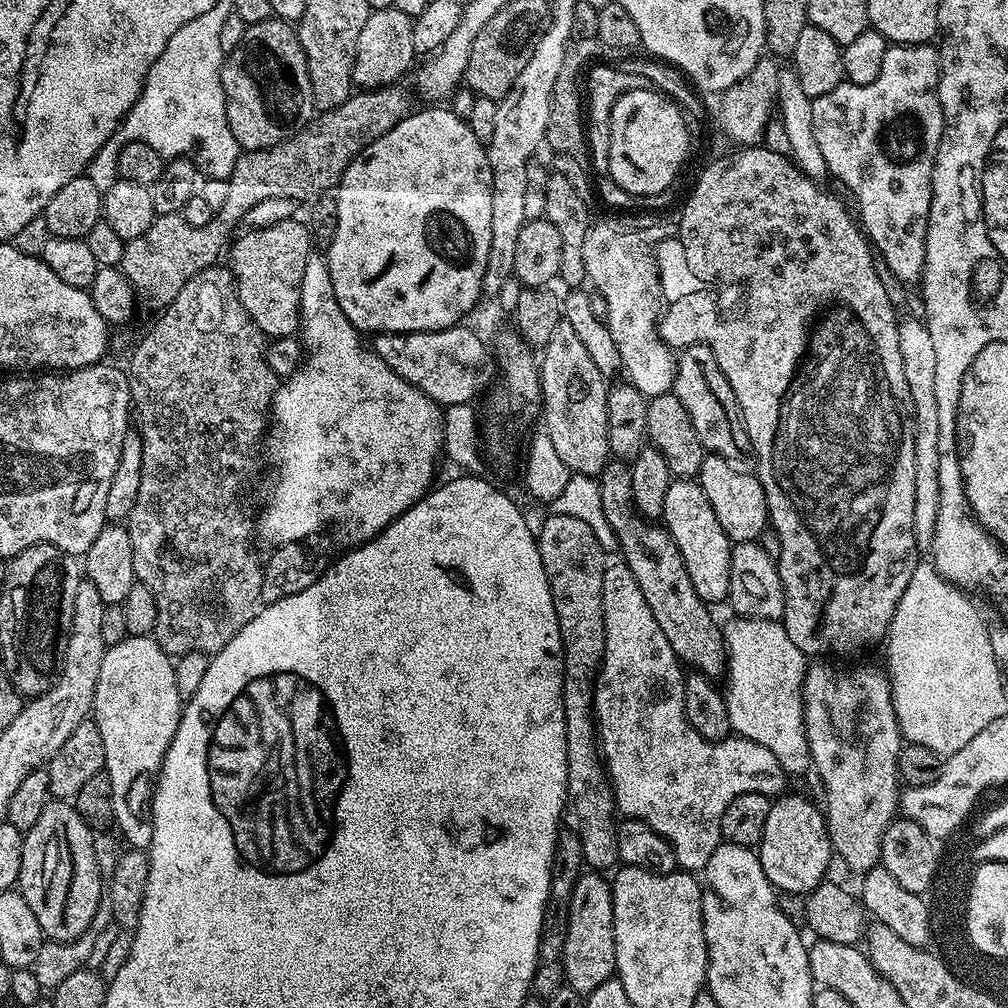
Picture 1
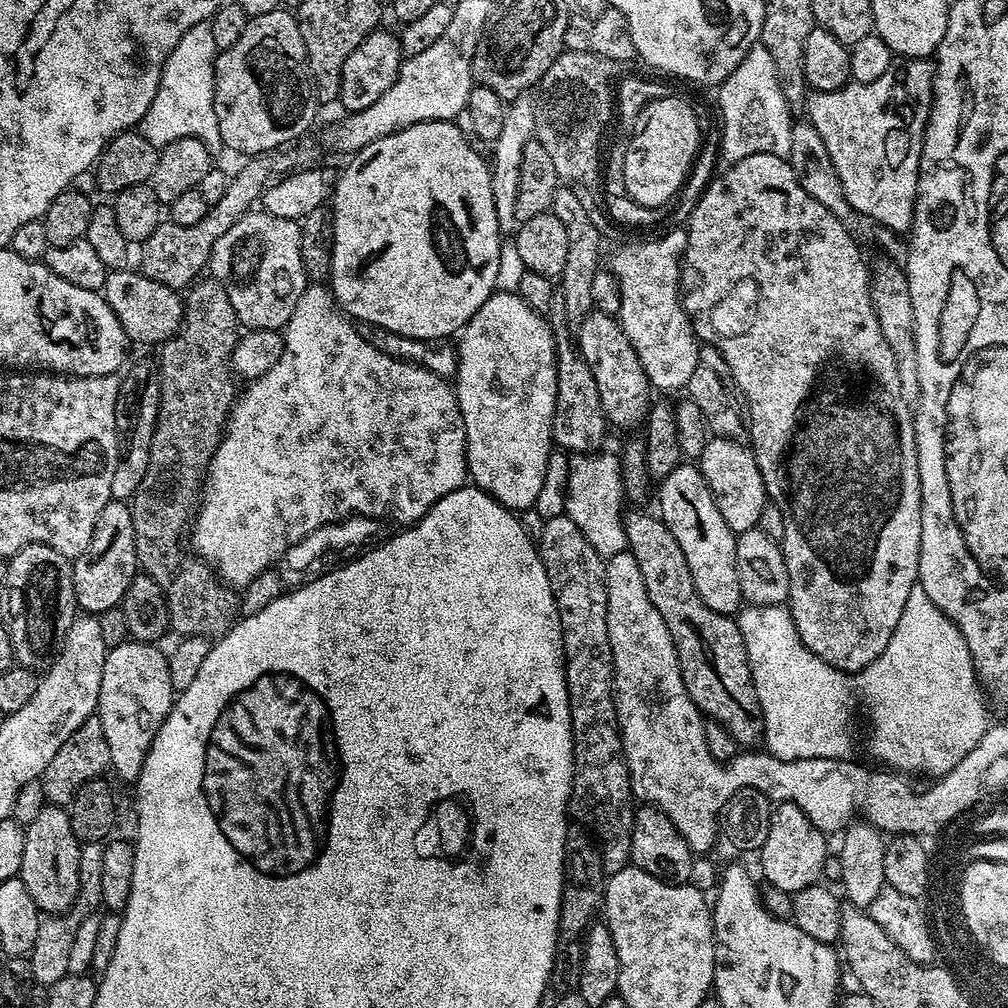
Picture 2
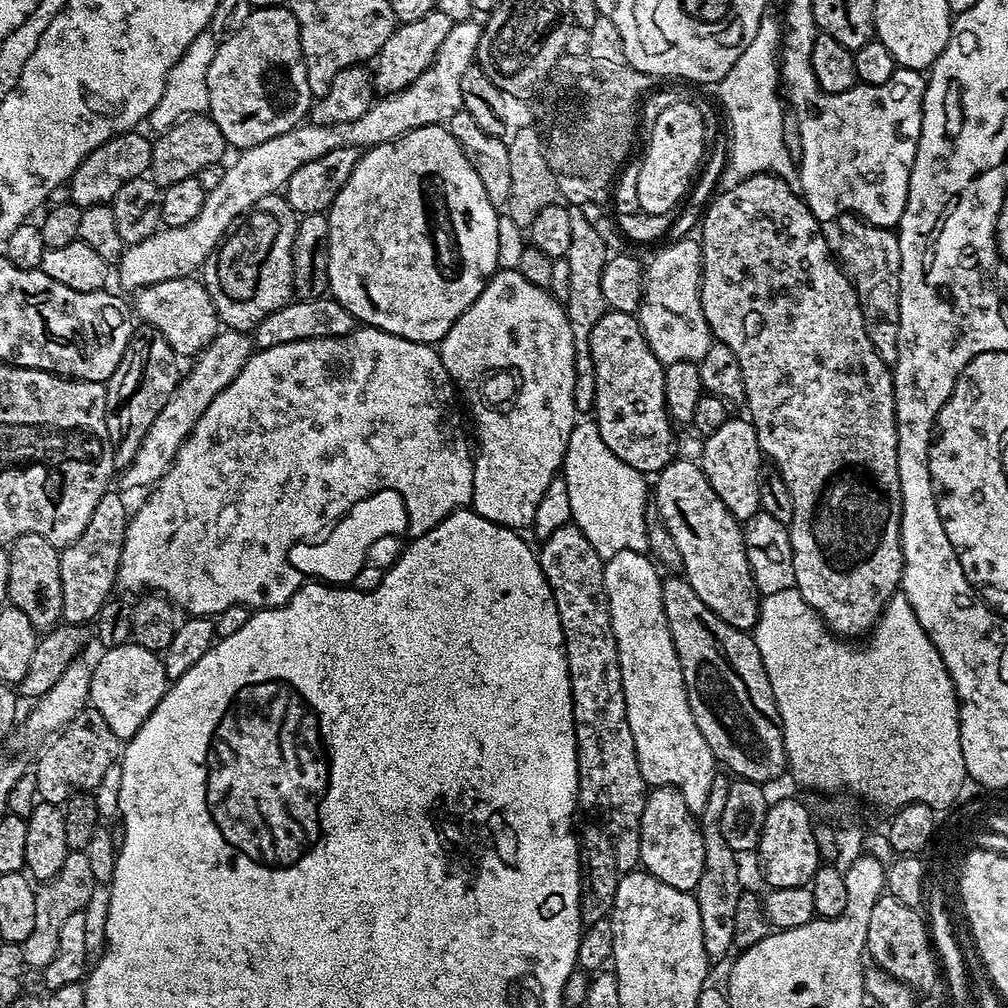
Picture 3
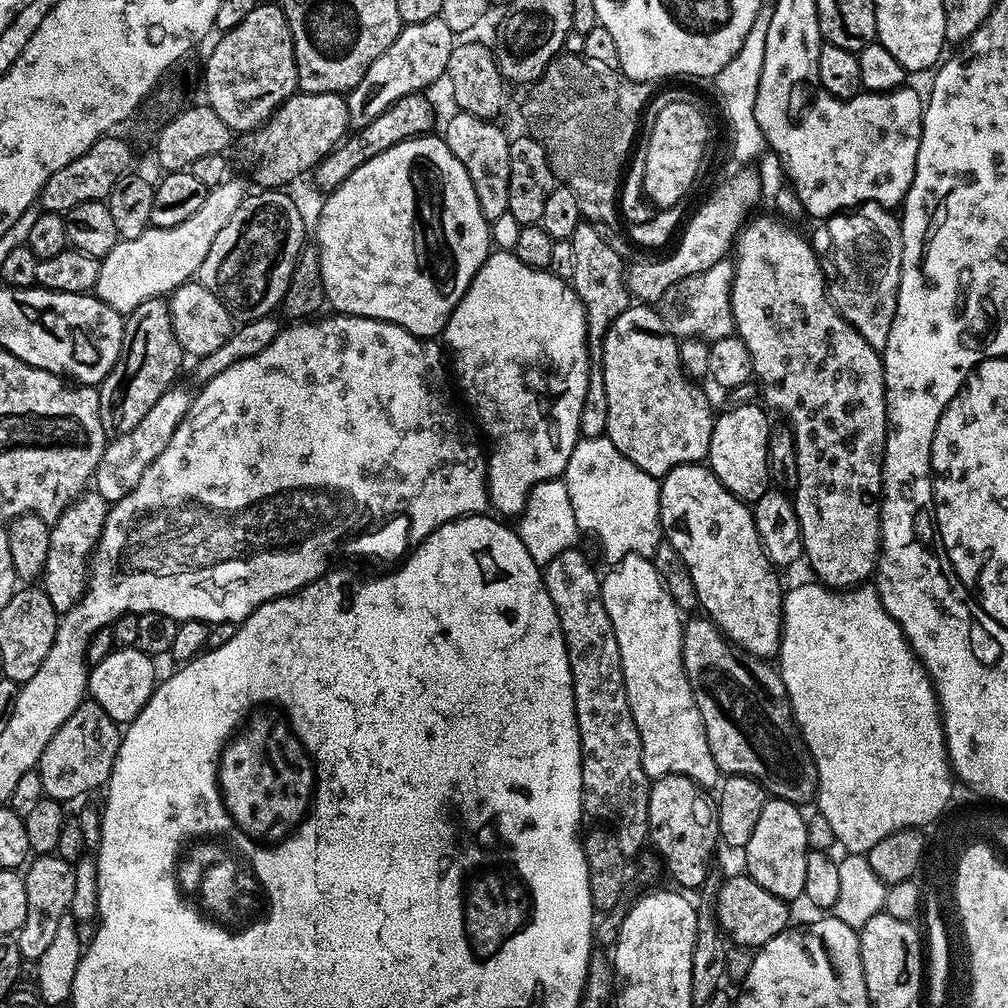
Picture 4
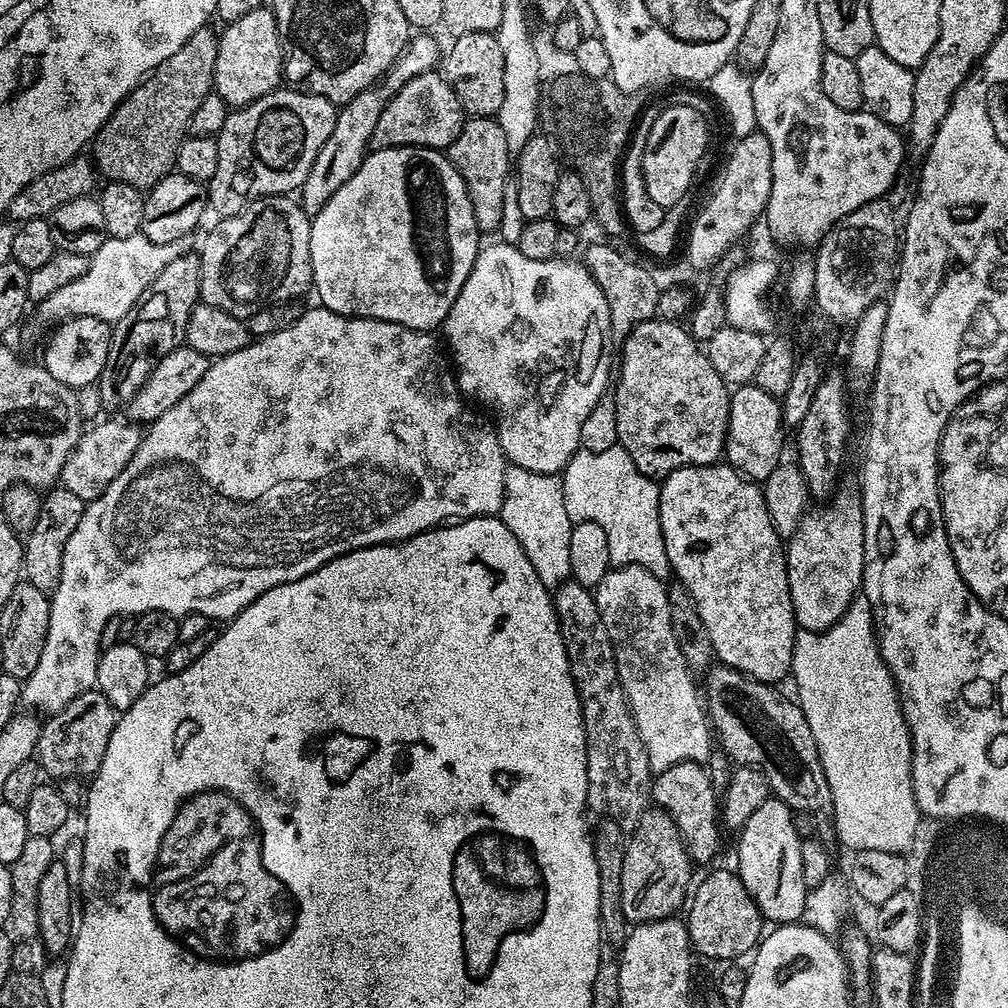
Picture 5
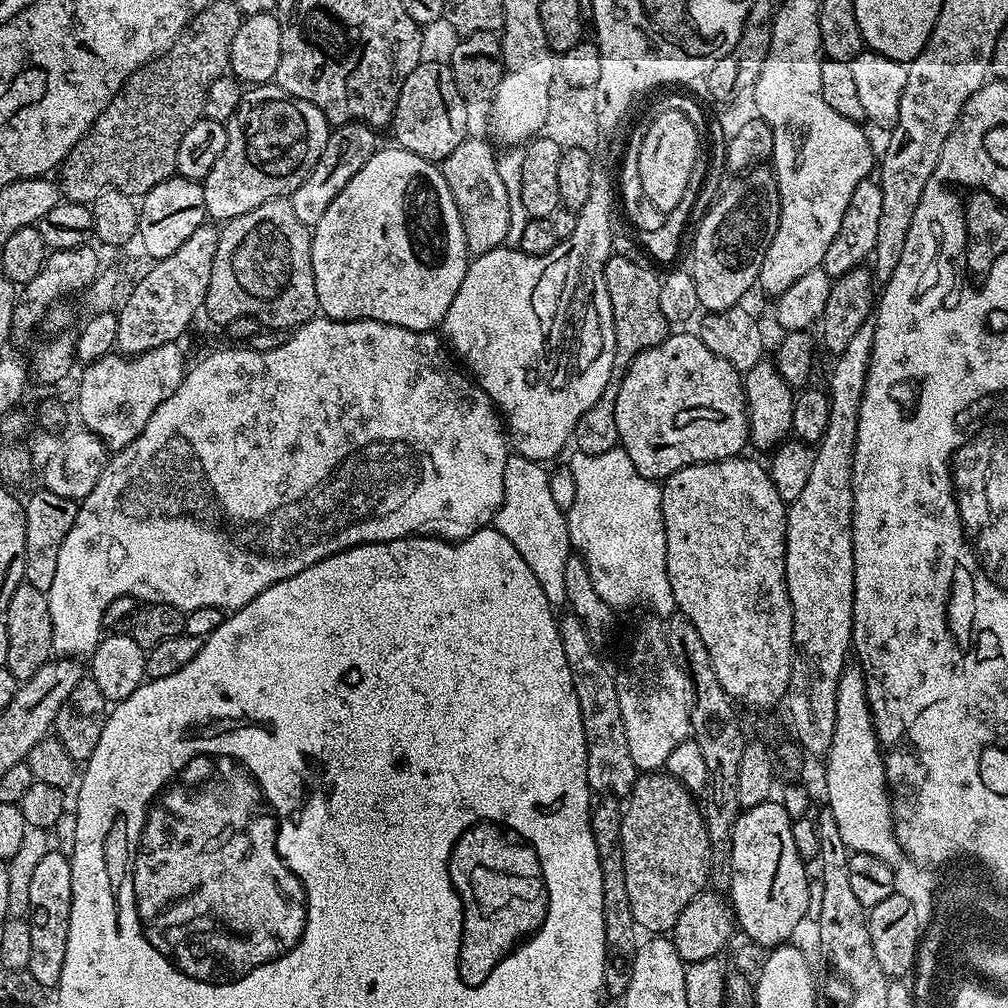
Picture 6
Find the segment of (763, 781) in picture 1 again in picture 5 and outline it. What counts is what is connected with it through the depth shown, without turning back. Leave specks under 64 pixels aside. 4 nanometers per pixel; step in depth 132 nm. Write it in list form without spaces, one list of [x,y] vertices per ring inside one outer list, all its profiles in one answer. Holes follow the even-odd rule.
[[[622,564],[609,568],[594,587],[594,595],[598,614],[602,614],[606,634],[612,643],[618,678],[624,687],[628,704],[632,707],[632,717],[638,726],[638,734],[642,734],[652,773],[670,770],[670,766],[687,760],[707,761],[714,751],[714,736],[710,731],[710,721],[698,691],[697,681],[696,684],[692,681],[693,673],[686,666],[686,658],[682,658],[682,650],[678,650],[674,626],[670,626],[670,602],[665,581],[650,574],[650,570],[640,564]]]

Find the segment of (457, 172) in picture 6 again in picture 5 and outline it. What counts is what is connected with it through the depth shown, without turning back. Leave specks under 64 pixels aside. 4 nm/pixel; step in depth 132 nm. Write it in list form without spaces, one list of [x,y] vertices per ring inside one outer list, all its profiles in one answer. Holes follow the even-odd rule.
[[[490,116],[465,119],[458,138],[454,138],[446,155],[466,186],[477,228],[484,234],[495,233],[502,222],[505,181],[510,176],[510,153],[502,126],[496,118]]]

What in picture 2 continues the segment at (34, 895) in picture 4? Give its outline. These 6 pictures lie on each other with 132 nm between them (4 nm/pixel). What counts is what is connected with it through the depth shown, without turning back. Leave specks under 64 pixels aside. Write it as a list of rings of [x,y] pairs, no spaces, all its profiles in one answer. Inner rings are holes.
[[[84,842],[80,846],[78,858],[78,882],[80,889],[72,907],[66,912],[48,914],[41,919],[38,926],[38,938],[34,942],[32,951],[27,957],[28,965],[32,971],[32,979],[37,985],[50,986],[58,982],[64,976],[69,975],[69,955],[73,949],[75,935],[87,916],[99,913],[103,905],[101,879],[102,879],[102,856],[104,844],[100,842]]]

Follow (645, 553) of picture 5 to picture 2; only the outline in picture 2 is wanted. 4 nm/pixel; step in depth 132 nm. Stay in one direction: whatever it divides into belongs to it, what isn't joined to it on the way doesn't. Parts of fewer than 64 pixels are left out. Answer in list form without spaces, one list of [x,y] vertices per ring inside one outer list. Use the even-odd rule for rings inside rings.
[[[593,450],[573,455],[568,462],[568,493],[565,513],[586,534],[586,542],[605,558],[625,551],[628,546],[624,518],[626,501],[620,477],[619,455],[605,450]]]

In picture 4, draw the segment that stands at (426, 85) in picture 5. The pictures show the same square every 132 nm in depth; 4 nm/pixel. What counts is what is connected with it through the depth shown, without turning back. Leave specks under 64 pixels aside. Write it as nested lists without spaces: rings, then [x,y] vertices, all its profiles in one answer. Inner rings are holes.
[[[417,94],[394,102],[394,106],[382,110],[382,114],[374,118],[374,122],[355,129],[345,136],[327,156],[323,156],[320,163],[310,172],[310,177],[312,176],[313,182],[321,188],[321,193],[327,194],[342,186],[342,182],[346,182],[346,178],[350,178],[350,174],[354,174],[358,166],[366,166],[370,158],[378,158],[378,154],[390,150],[390,146],[398,146],[398,142],[413,140],[415,136],[429,135],[433,131],[432,104],[426,97],[427,95]]]

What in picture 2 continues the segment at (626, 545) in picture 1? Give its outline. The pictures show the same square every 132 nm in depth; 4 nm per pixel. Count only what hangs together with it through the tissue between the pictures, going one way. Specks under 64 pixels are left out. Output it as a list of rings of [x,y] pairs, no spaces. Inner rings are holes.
[[[632,510],[625,515],[624,529],[626,530],[626,538],[628,539],[627,551],[632,553],[633,558],[638,562],[638,570],[642,574],[642,582],[646,582],[646,594],[650,594],[650,602],[654,602],[654,610],[658,610],[658,614],[662,614],[662,622],[666,622],[666,630],[670,630],[670,638],[676,647],[678,654],[678,662],[680,663],[680,673],[684,679],[684,685],[688,691],[688,696],[696,704],[701,714],[709,720],[716,720],[720,723],[728,733],[736,740],[740,746],[756,746],[761,743],[764,734],[764,719],[762,719],[762,710],[758,706],[758,694],[754,690],[754,682],[750,674],[750,666],[748,665],[748,655],[746,654],[746,642],[742,642],[742,634],[735,619],[730,616],[723,616],[714,610],[710,610],[710,606],[706,606],[706,602],[702,602],[702,598],[698,598],[698,590],[694,590],[694,578],[690,574],[690,566],[686,566],[686,554],[682,554],[682,546],[678,546],[678,538],[674,538],[674,534],[670,534],[670,530],[659,515],[648,513],[648,510]]]

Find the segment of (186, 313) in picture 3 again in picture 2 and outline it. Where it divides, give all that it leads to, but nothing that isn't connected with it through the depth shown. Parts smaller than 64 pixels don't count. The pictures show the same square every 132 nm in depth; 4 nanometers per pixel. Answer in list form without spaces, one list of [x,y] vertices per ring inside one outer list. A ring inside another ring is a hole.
[[[133,270],[109,271],[102,289],[104,300],[114,310],[129,341],[159,346],[169,340],[184,320],[184,300],[177,289]]]

